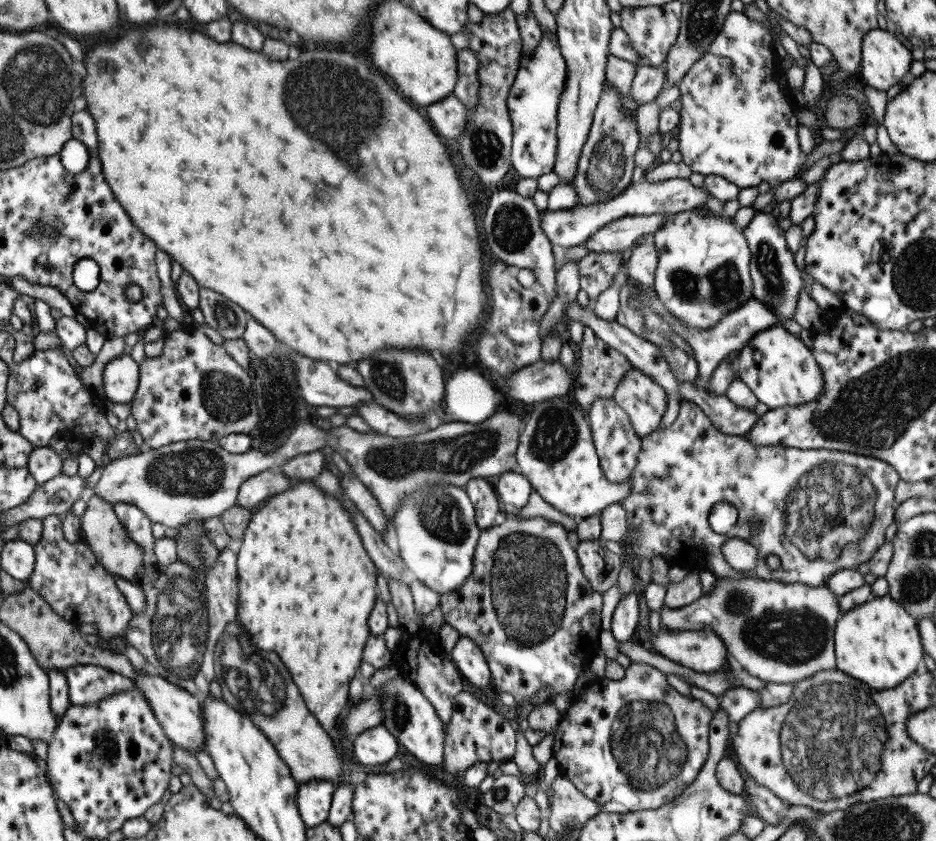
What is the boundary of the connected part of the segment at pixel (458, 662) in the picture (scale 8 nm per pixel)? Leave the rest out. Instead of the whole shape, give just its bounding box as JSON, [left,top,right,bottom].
[450,636,490,688]

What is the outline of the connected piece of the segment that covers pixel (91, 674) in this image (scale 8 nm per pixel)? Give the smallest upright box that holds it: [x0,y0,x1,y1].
[63,665,133,705]

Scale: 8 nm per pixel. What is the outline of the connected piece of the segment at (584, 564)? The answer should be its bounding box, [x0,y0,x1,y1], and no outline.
[575,540,622,594]

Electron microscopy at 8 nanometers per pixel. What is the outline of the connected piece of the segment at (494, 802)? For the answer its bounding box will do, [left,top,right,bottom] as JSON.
[482,774,524,815]

